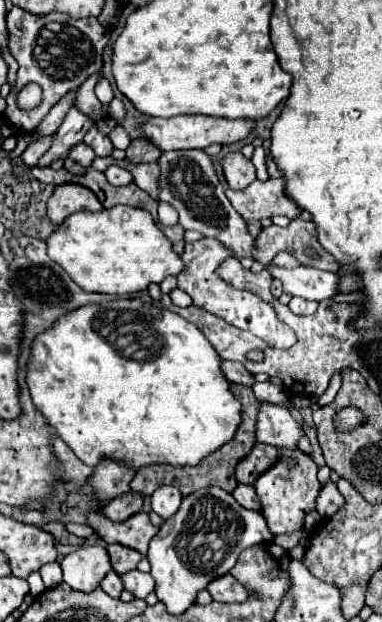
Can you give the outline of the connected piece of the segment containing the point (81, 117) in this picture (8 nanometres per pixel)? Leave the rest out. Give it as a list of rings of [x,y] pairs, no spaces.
[[[71,108],[63,120],[63,124],[59,126],[59,130],[55,132],[55,140],[51,144],[51,148],[43,154],[43,158],[37,162],[39,166],[49,166],[51,160],[55,158],[67,158],[67,152],[71,146],[79,144],[85,136],[85,132],[95,124],[93,118],[89,118],[87,114],[83,114],[79,108]]]

